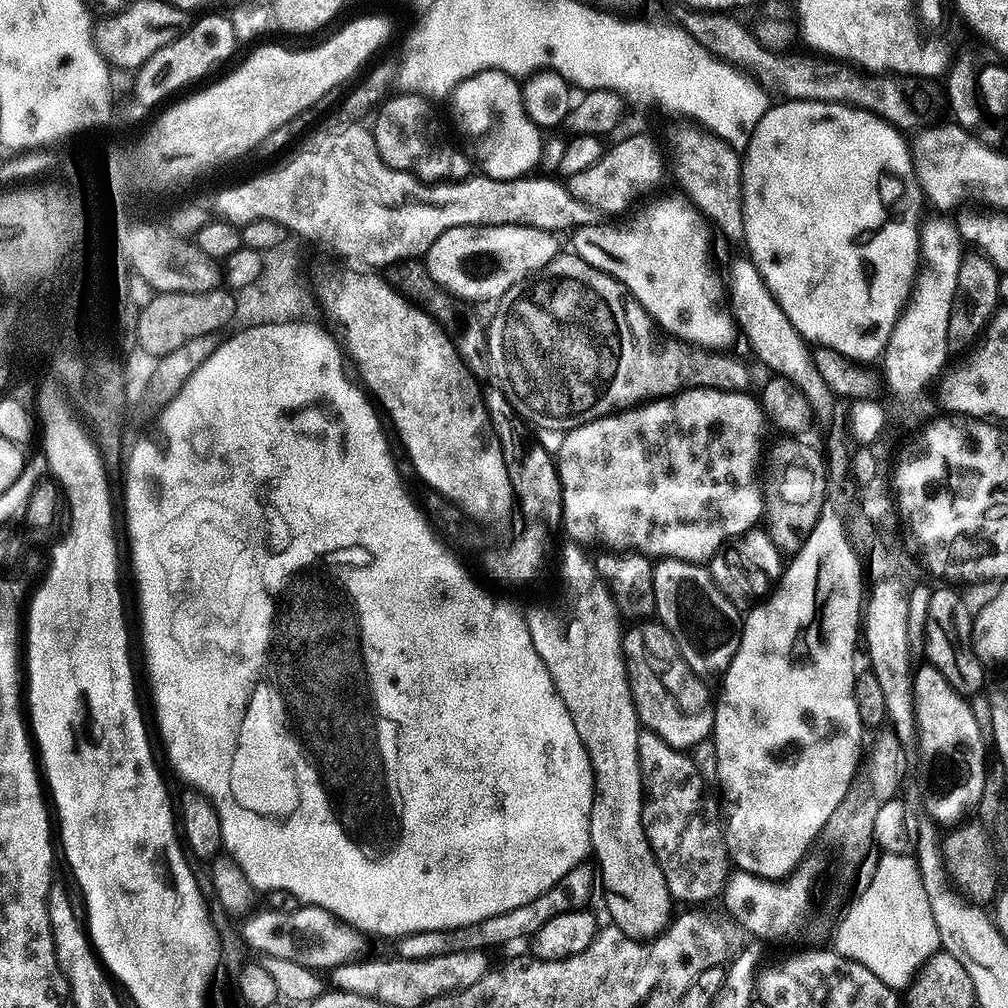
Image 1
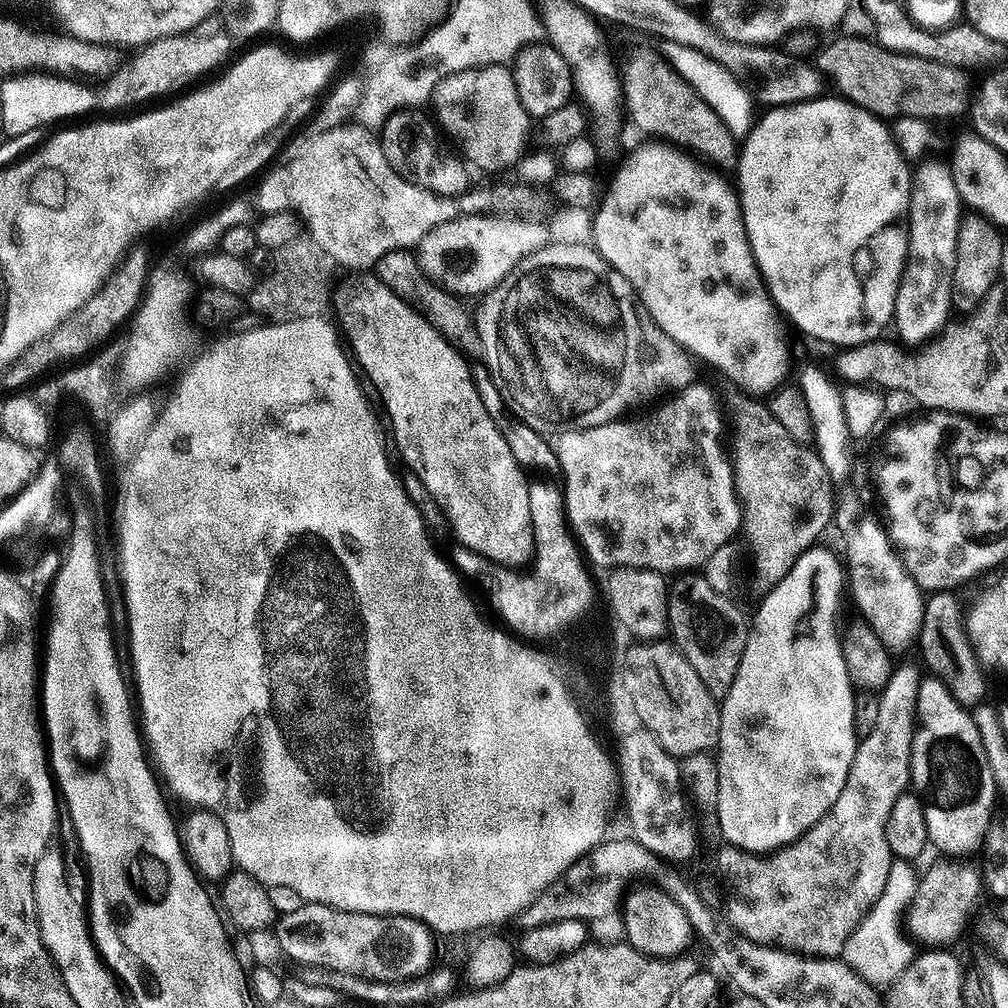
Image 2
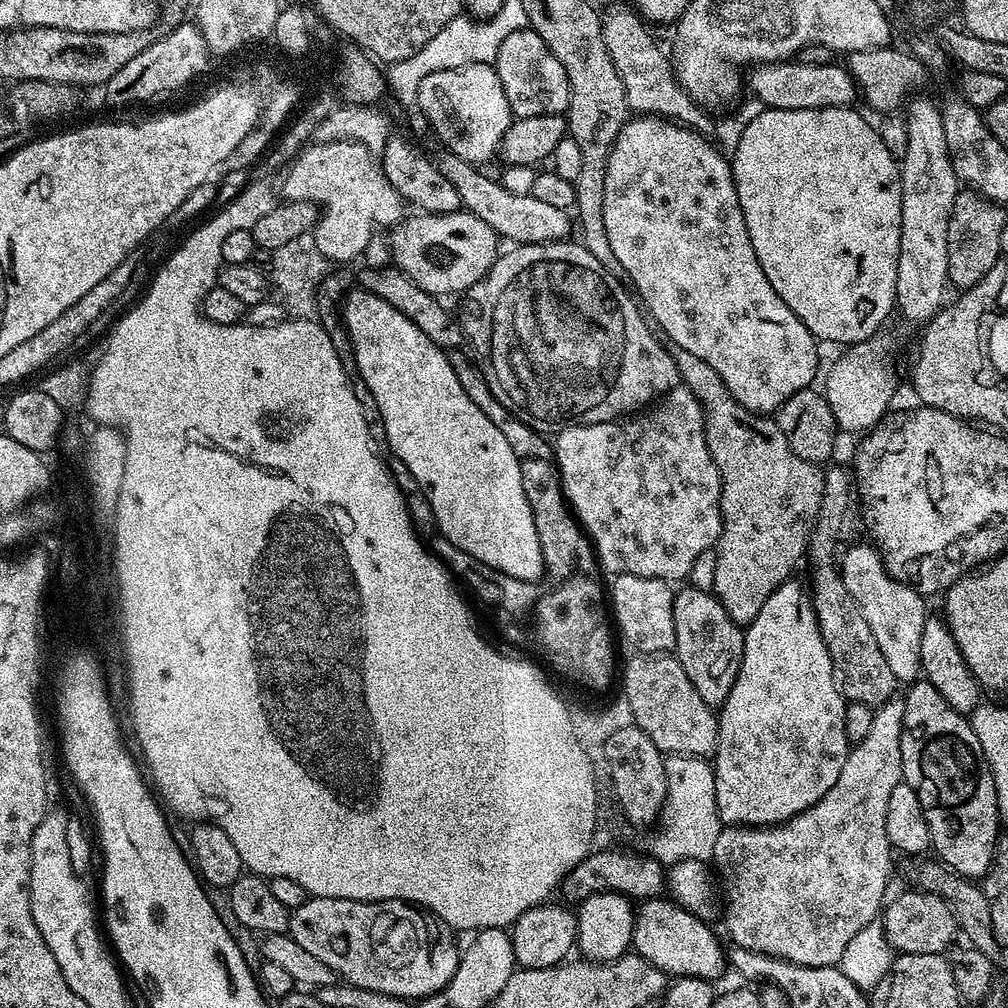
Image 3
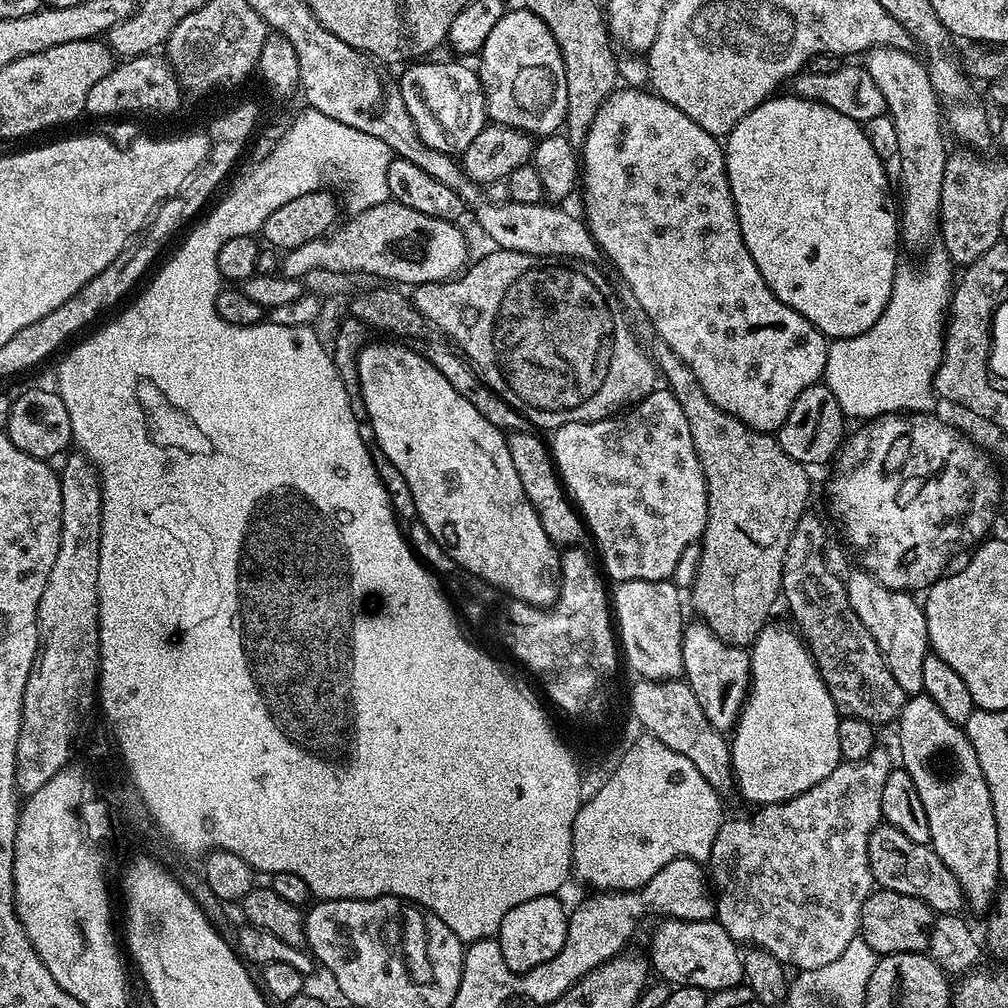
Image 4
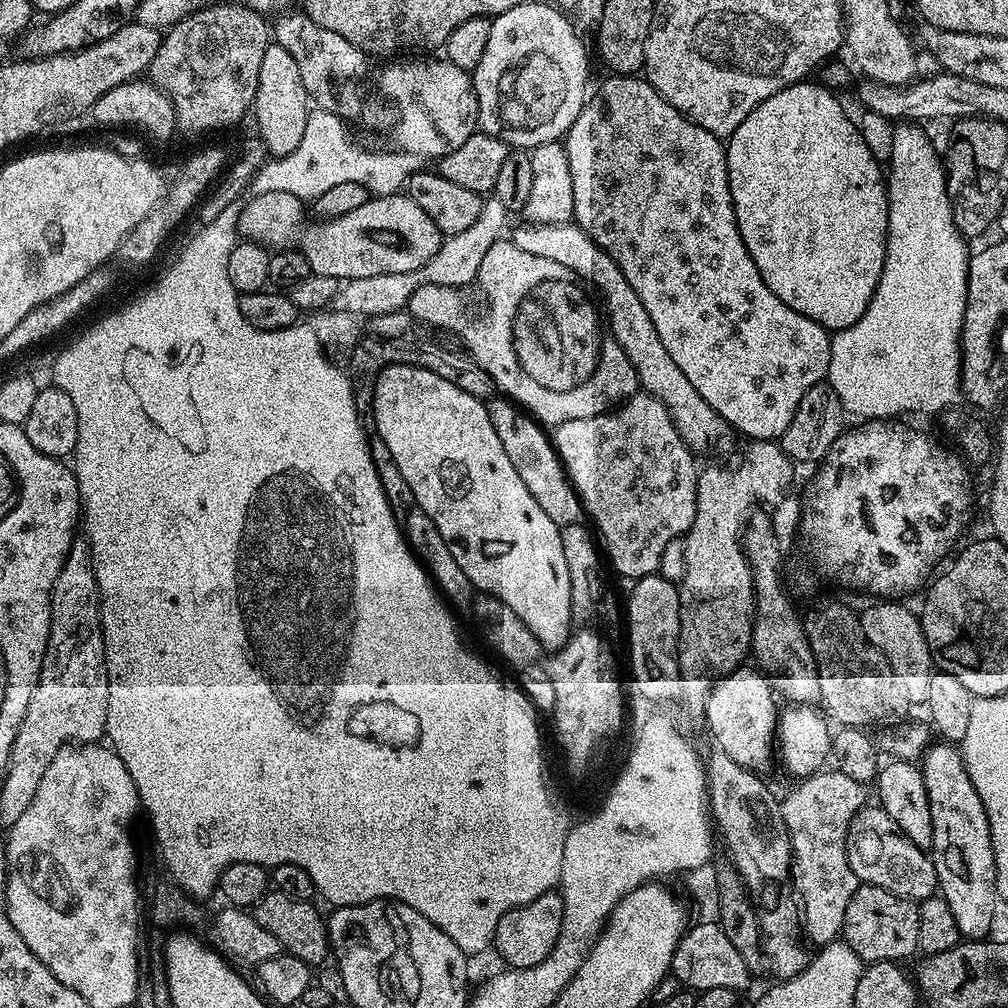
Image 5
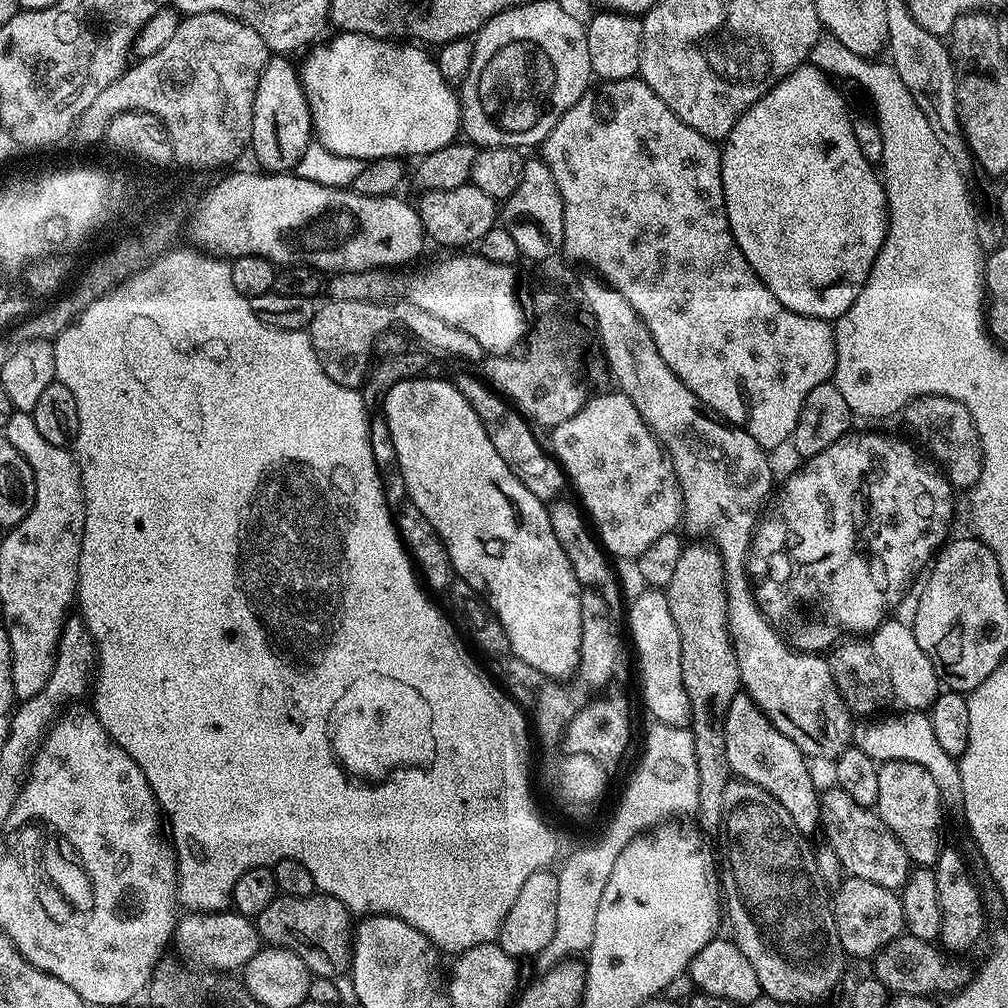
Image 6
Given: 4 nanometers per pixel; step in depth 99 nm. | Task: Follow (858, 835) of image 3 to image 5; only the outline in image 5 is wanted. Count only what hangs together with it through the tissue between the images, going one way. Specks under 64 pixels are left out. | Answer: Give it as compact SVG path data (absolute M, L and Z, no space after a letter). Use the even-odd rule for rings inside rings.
M821 770L812 776L801 779L800 784L788 797L783 797L780 813L784 824L788 828L788 837L792 839L794 849L794 863L790 873L791 879L796 880L796 892L800 895L802 905L802 928L807 939L813 940L816 946L829 944L843 933L846 906L850 906L850 898L854 898L854 890L860 887L859 878L850 868L848 857L848 831L850 822L865 807L869 789L863 784L854 782L854 778L846 778L839 770Z

